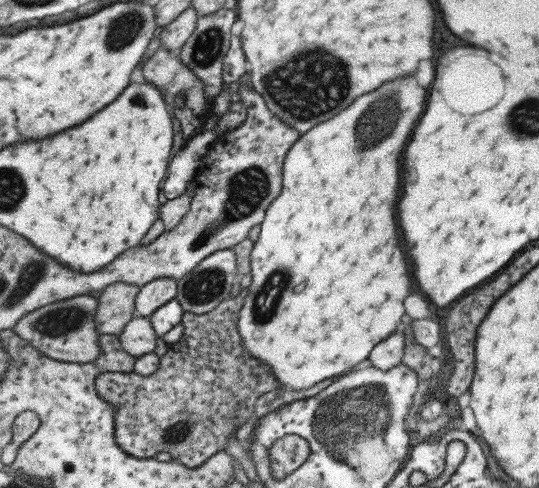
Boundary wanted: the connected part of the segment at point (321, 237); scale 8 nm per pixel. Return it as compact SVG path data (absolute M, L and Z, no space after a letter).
M413 76L385 82L381 88L359 96L345 108L345 120L343 110L311 128L305 134L301 134L298 140L287 150L281 167L281 194L265 208L263 220L259 223L260 232L249 255L249 274L251 283L246 289L243 304L238 312L236 329L241 337L241 344L245 352L248 352L255 360L264 366L269 366L270 374L276 378L278 384L289 390L305 390L311 388L321 380L327 380L331 376L337 376L341 372L351 370L355 364L365 360L370 350L387 338L395 330L399 329L404 308L401 300L405 300L407 294L413 290L411 282L411 270L409 264L405 264L405 254L399 250L397 240L397 226L395 226L395 198L399 192L399 160L401 152L405 148L407 136L411 134L411 128L415 126L417 118L423 112L427 92L417 86L417 80Z

